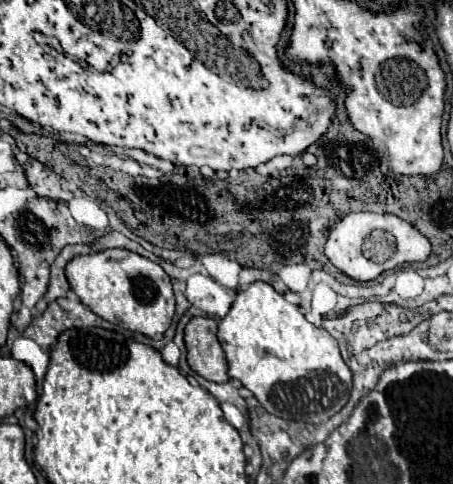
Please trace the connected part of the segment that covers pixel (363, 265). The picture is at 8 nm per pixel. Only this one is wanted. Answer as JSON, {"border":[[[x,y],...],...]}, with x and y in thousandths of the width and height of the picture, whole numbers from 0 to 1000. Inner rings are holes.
{"border":[[[775,438],[740,463],[717,500],[717,529],[726,533],[726,541],[748,562],[792,583],[823,579],[837,566],[898,541],[934,541],[947,533],[947,525],[951,525],[947,496],[912,463],[868,442]]]}

